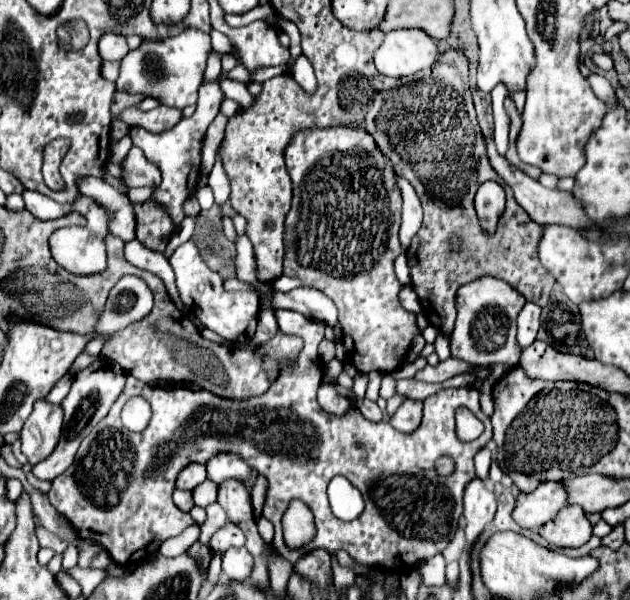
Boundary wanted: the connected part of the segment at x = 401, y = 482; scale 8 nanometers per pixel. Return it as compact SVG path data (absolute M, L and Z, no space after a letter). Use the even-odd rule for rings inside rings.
M277 310L277 324L281 332L299 336L303 340L303 348L293 362L285 362L285 372L279 374L277 382L273 382L267 394L263 394L261 398L235 402L219 398L207 390L197 392L191 392L189 388L155 390L139 382L137 378L127 376L127 384L121 396L111 406L109 414L81 442L75 456L77 462L73 462L63 474L59 474L51 482L51 490L47 494L49 502L73 524L79 538L103 546L113 558L113 562L117 562L119 566L129 566L143 560L147 554L157 550L161 542L179 536L193 522L191 514L181 512L171 500L177 474L191 462L205 464L211 456L219 452L235 452L251 468L257 468L257 472L269 480L263 516L275 526L273 546L291 564L295 564L303 554L303 550L289 550L289 546L285 546L283 540L281 518L291 500L305 502L315 516L317 534L309 548L325 548L331 554L347 550L361 564L385 566L387 570L395 572L407 572L407 568L415 566L417 562L423 562L443 552L443 548L449 544L457 530L457 520L463 514L463 490L467 482L475 478L473 456L493 436L491 420L479 408L479 392L475 388L447 388L429 396L423 402L425 406L423 424L411 434L401 434L393 430L387 422L371 422L363 418L363 414L355 406L351 406L351 410L347 410L347 414L343 416L327 414L317 404L319 378L323 376L323 362L317 354L317 346L323 340L325 324L313 322L311 318L305 318L303 314L297 314L293 310ZM131 396L145 398L153 408L151 424L141 434L121 426L119 418L123 406L121 402L127 402ZM461 406L469 408L475 416L481 416L481 422L485 424L485 432L473 442L461 442L455 434L455 410ZM443 454L453 456L457 460L457 468L451 474L451 478L435 476L435 460ZM333 476L345 476L361 492L365 500L365 510L351 522L335 518L329 508L327 484L331 482Z

